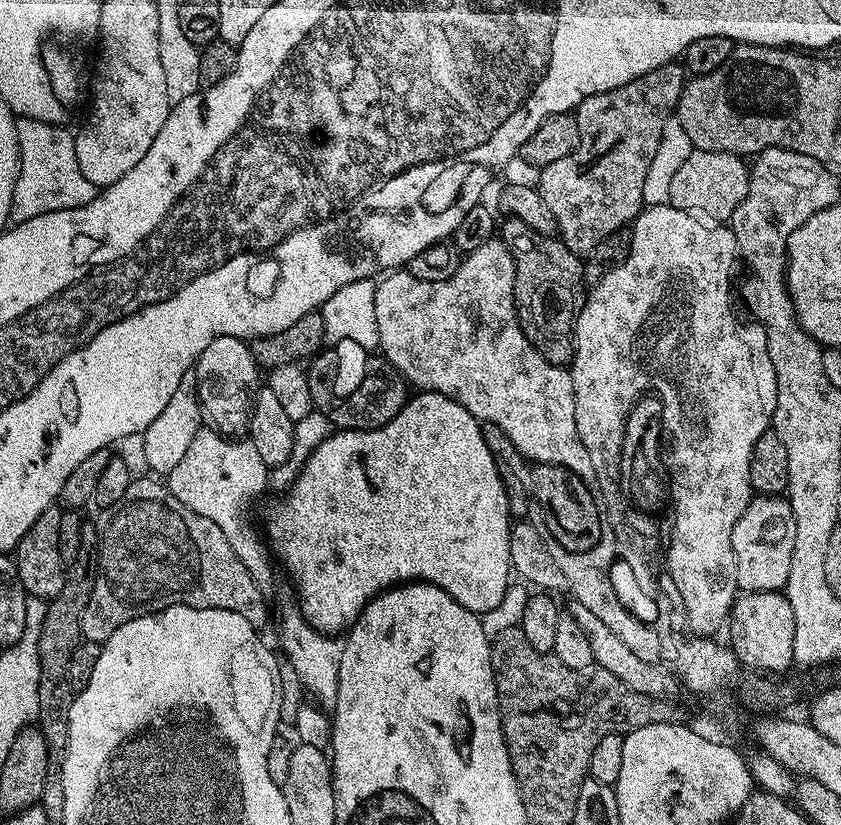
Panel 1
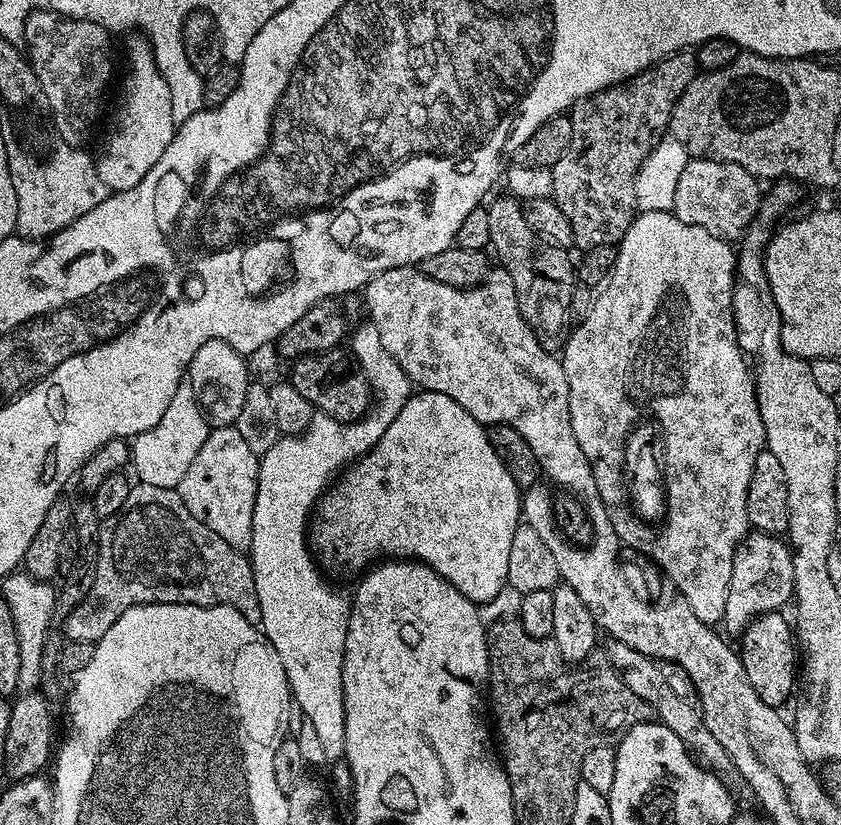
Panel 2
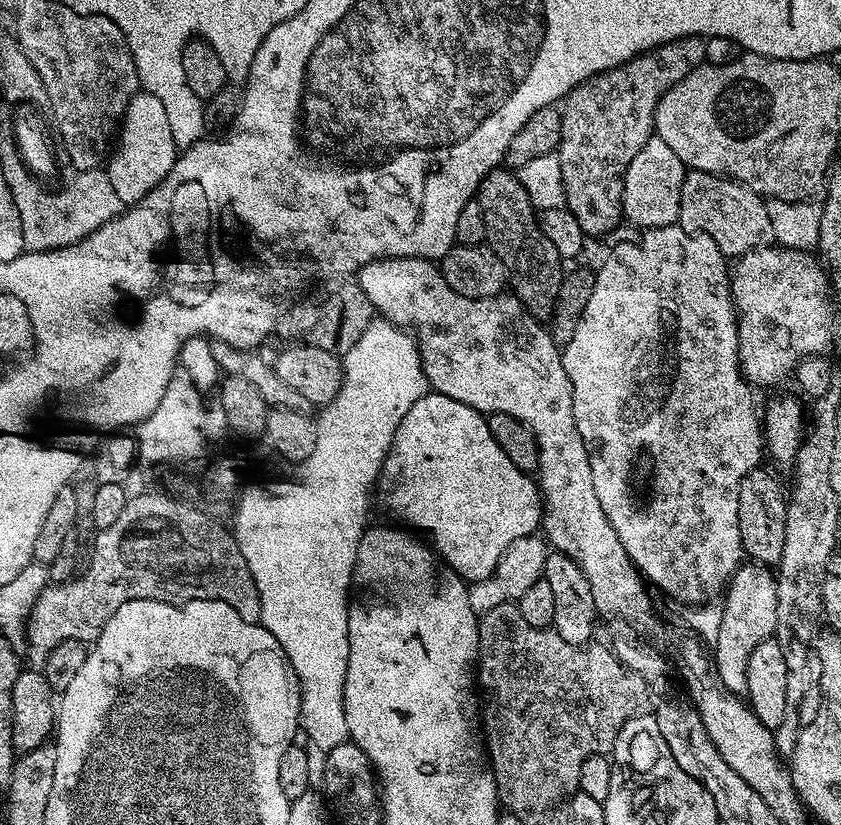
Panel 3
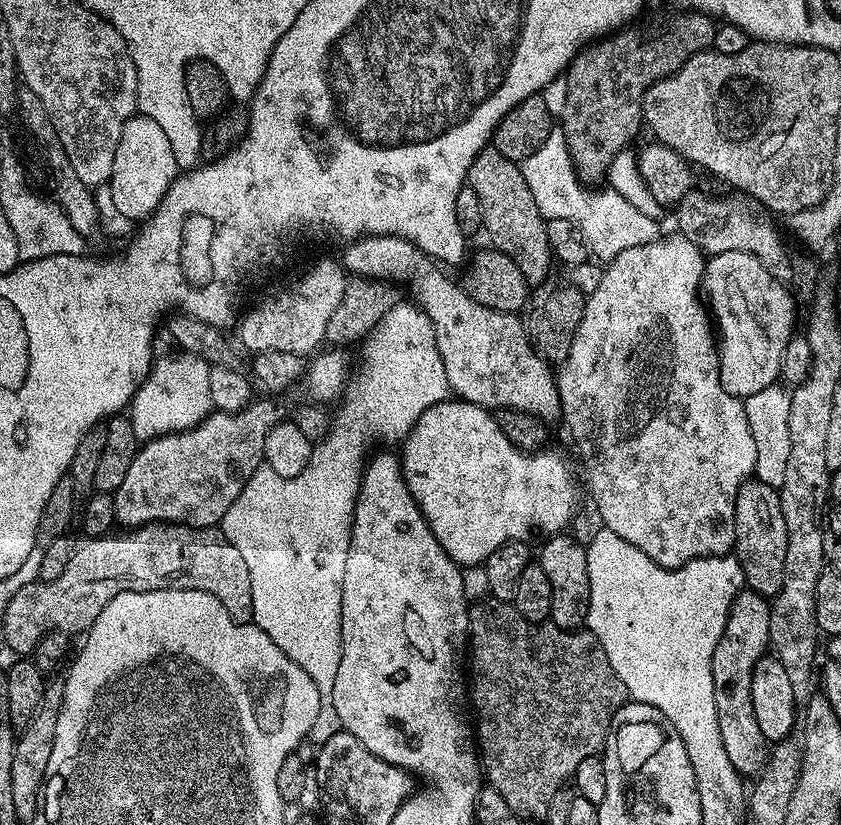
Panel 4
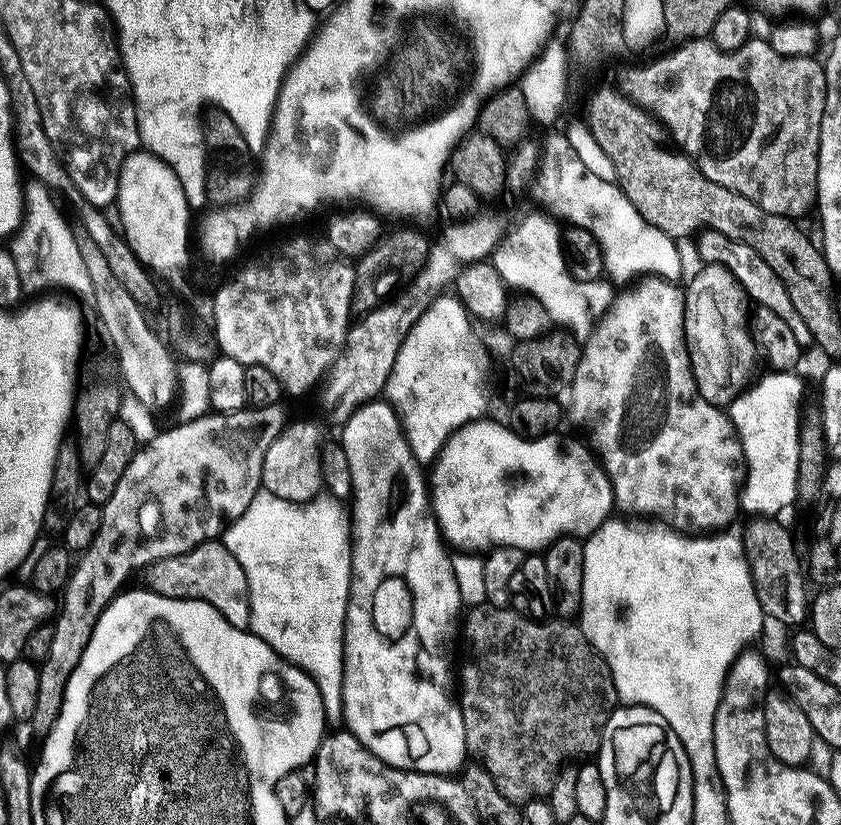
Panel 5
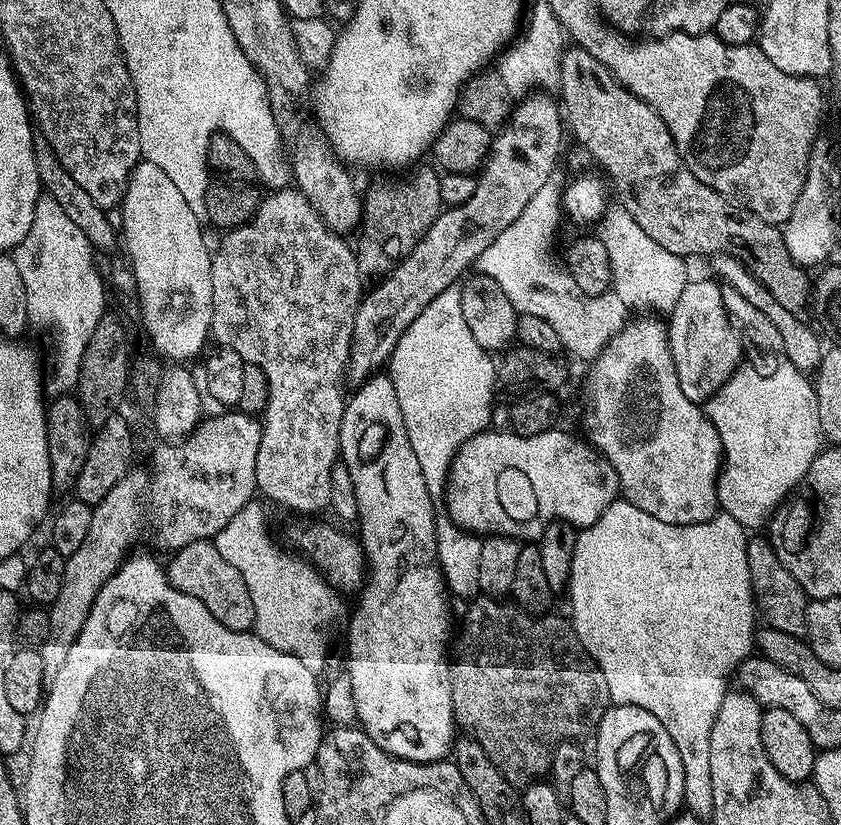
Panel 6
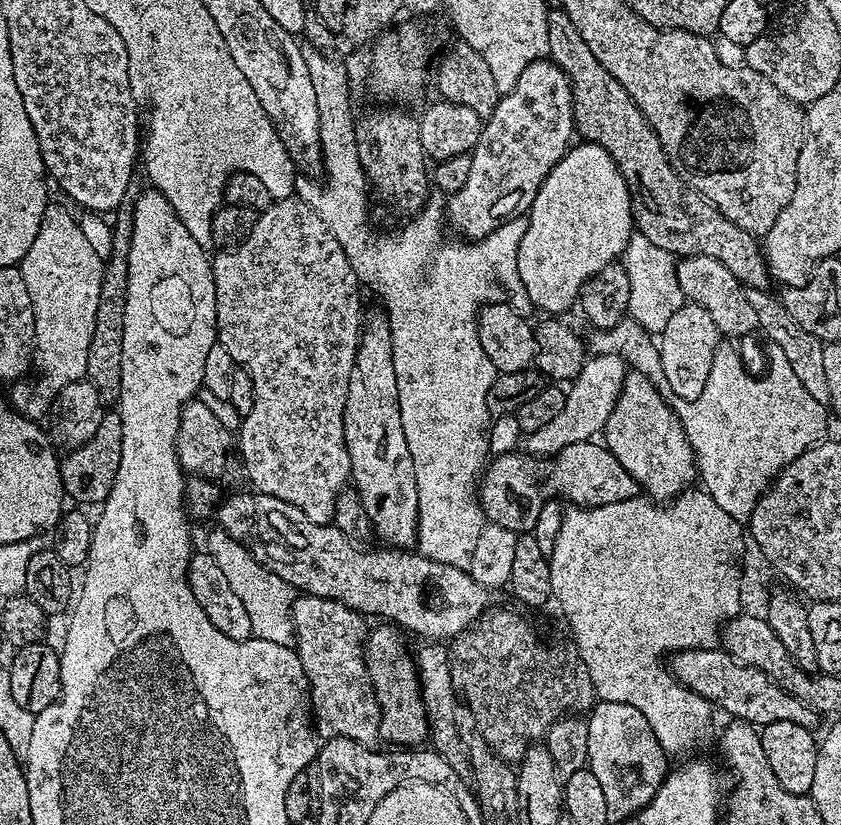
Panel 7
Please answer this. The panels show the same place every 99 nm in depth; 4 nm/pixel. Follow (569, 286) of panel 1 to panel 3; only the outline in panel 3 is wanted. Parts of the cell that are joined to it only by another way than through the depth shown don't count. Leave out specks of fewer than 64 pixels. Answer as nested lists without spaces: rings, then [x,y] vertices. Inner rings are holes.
[[[497,166],[480,180],[478,199],[482,218],[486,218],[487,247],[492,248],[508,267],[511,291],[524,303],[524,309],[531,316],[551,317],[565,269],[558,250],[554,250],[546,234],[542,234],[537,209],[526,198],[526,189],[519,175],[507,167]]]

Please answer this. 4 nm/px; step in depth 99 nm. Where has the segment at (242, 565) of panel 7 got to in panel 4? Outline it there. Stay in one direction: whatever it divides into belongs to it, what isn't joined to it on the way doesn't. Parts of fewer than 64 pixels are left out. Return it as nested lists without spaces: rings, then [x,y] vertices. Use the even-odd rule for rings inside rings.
[[[340,426],[333,427],[328,438],[319,445],[318,458],[313,459],[311,465],[304,469],[304,473],[300,476],[281,479],[279,481],[280,489],[264,488],[264,474],[256,473],[244,488],[240,499],[236,500],[235,505],[230,508],[222,521],[223,535],[228,537],[231,544],[238,546],[238,554],[242,554],[242,558],[246,558],[246,566],[250,570],[252,589],[254,590],[255,606],[253,611],[256,627],[261,628],[295,664],[302,666],[302,670],[306,670],[306,674],[310,674],[310,678],[314,678],[314,682],[324,694],[331,693],[335,688],[340,663],[344,657],[344,579],[348,573],[348,559],[352,553],[352,523],[356,520],[358,499],[357,489],[355,487],[348,488],[348,471],[356,467],[359,469],[361,467],[359,464],[358,457],[344,456],[344,432]]]

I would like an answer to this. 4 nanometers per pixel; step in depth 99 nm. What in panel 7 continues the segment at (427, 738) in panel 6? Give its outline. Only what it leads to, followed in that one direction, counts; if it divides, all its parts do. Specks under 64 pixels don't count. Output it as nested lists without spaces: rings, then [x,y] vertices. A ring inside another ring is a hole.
[[[383,311],[367,313],[362,324],[360,345],[354,358],[354,370],[350,370],[350,386],[344,407],[344,441],[350,454],[351,483],[366,506],[366,514],[372,523],[373,533],[381,536],[385,545],[396,550],[408,550],[416,544],[418,522],[418,482],[414,478],[414,458],[410,458],[410,446],[406,446],[406,434],[402,430],[402,414],[398,402],[398,378],[394,378],[392,357],[392,331]],[[395,627],[376,628],[367,633],[364,645],[364,660],[368,664],[368,673],[372,679],[372,688],[376,692],[376,701],[380,704],[380,735],[392,746],[420,746],[425,743],[428,734],[428,719],[424,709],[424,698],[420,693],[420,677],[416,674],[416,662],[410,655],[410,648],[400,641],[401,633]]]

